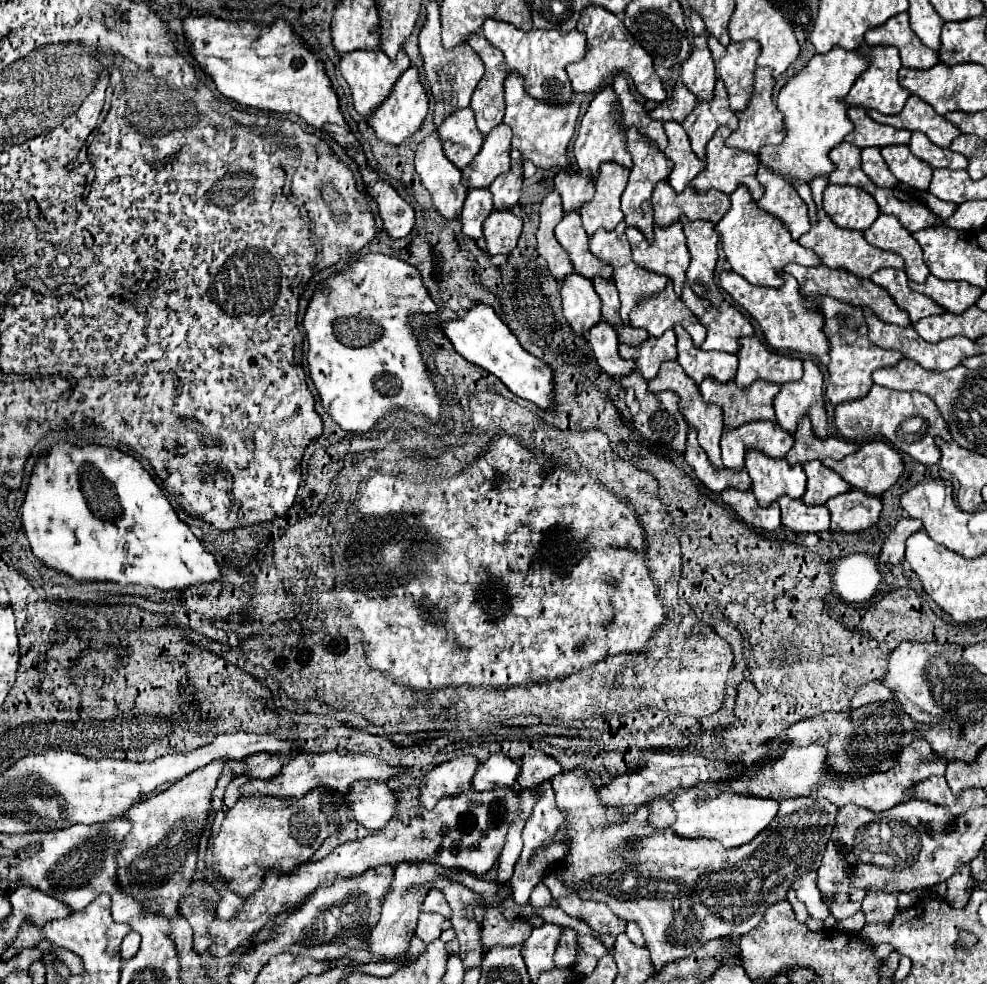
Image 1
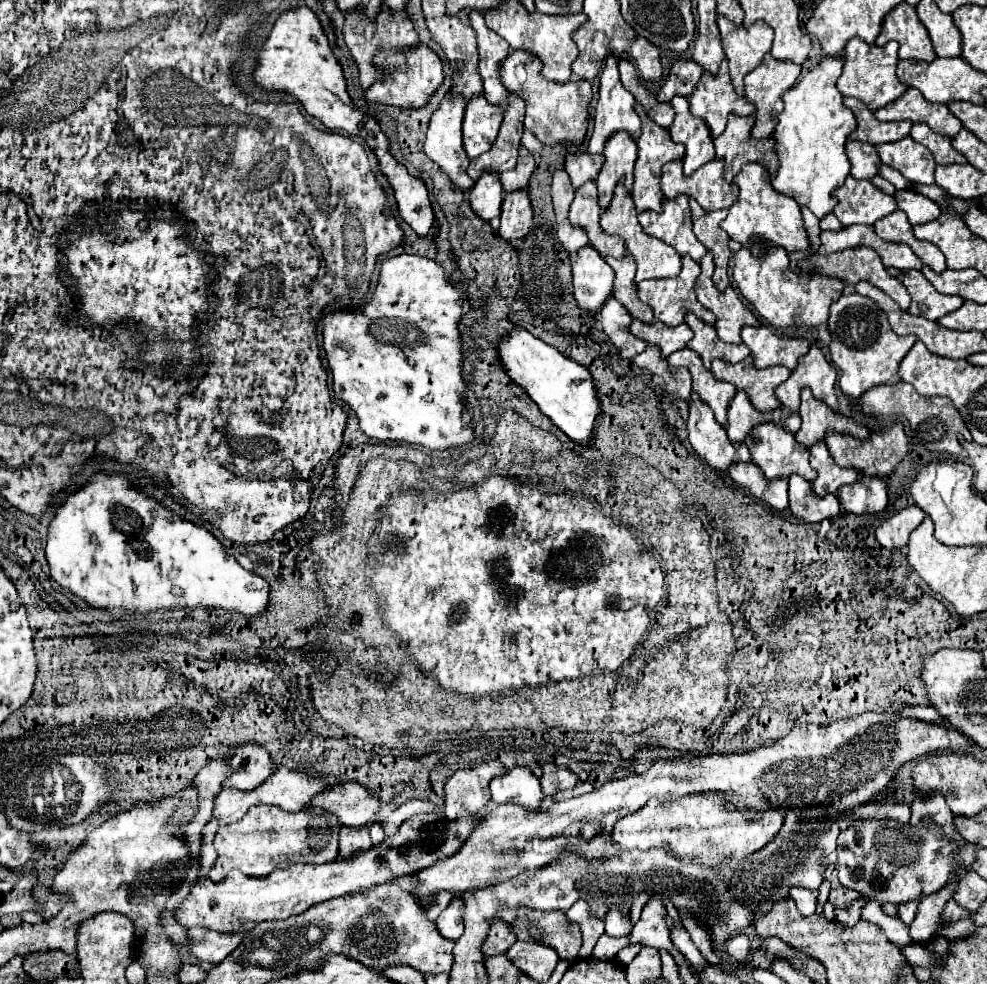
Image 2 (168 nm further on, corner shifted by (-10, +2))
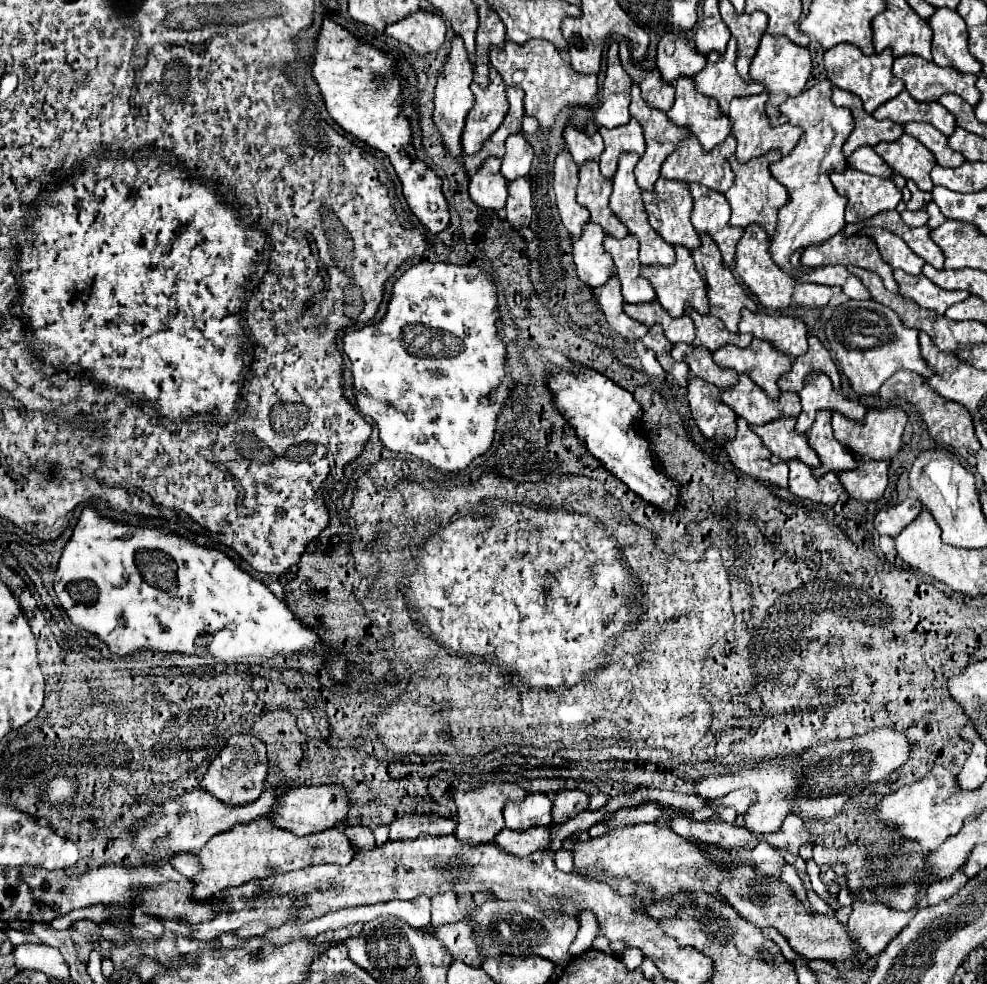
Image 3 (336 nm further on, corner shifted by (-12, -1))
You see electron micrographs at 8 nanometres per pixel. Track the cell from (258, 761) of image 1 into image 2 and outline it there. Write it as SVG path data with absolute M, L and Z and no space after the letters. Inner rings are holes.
M246 742L232 750L230 754L232 774L222 782L222 788L238 788L250 792L258 788L272 772L270 754L254 742Z

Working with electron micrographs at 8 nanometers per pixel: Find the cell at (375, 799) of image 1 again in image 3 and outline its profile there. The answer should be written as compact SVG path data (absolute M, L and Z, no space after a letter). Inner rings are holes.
M312 785L312 787L296 787L280 795L276 803L276 815L272 821L276 827L288 829L294 835L310 835L318 831L328 831L346 821L350 811L350 797L344 785Z

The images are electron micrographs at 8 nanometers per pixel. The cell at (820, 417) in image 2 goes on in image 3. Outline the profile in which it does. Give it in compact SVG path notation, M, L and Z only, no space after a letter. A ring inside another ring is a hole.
M810 375L810 379L804 381L804 389L800 391L800 399L802 399L802 413L798 417L796 423L796 431L808 433L816 413L818 411L838 411L842 413L846 419L852 421L864 421L866 415L866 407L858 401L850 401L842 395L840 389L834 389L830 385L830 379L826 375Z

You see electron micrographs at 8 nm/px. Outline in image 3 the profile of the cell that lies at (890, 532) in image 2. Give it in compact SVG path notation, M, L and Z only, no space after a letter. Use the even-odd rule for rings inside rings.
M906 499L900 505L894 505L890 509L882 509L874 517L874 527L880 535L896 537L908 523L912 523L922 511L922 505L918 499Z

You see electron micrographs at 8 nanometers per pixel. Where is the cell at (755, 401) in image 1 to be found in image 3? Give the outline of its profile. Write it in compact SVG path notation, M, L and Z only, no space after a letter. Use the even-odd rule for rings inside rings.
M754 339L746 349L732 345L720 347L714 353L714 363L722 369L732 369L738 375L746 373L772 399L780 397L778 379L792 367L792 359L774 351L774 347L762 339Z

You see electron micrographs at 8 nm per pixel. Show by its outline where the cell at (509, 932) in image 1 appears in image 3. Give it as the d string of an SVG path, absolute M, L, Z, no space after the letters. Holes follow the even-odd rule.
M456 921L450 925L432 927L426 925L426 929L432 929L444 943L444 947L450 951L450 955L462 963L468 963L472 967L480 967L484 957L480 953L478 943L474 943L474 927L470 921Z

